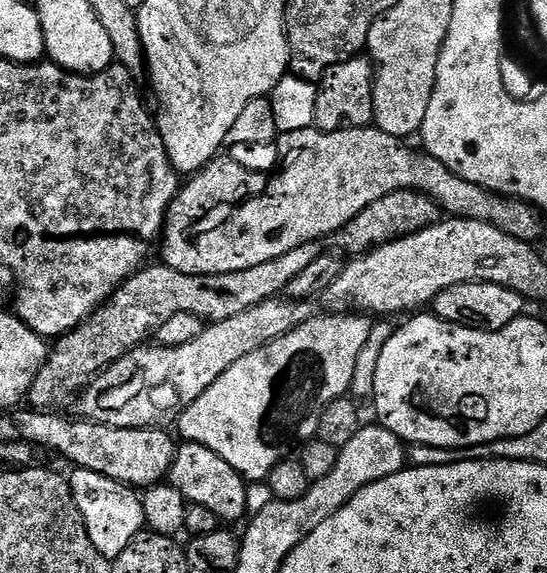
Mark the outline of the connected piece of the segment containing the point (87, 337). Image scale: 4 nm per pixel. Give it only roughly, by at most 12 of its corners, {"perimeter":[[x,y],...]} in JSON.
{"perimeter":[[319,242],[228,274],[148,264],[50,347],[27,391],[63,408],[189,312],[210,324],[280,297]]}

